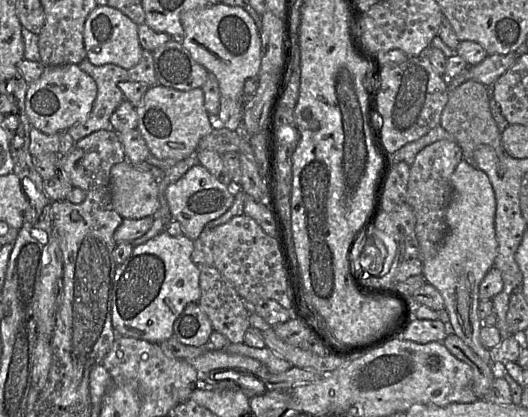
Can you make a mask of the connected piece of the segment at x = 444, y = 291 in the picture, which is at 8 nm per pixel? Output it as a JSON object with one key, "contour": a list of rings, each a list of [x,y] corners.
{"contour":[[[463,159],[452,174],[451,184],[453,192],[445,216],[447,234],[436,255],[424,262],[422,275],[442,295],[454,334],[491,366],[494,378],[504,377],[507,371],[503,364],[494,363],[490,349],[481,343],[482,320],[478,316],[479,287],[487,272],[494,266],[498,253],[495,193],[487,174]]]}

